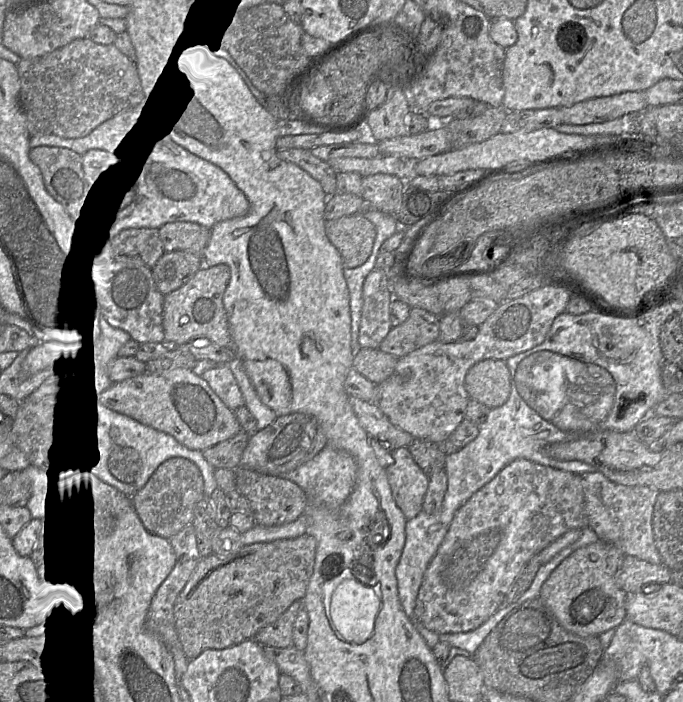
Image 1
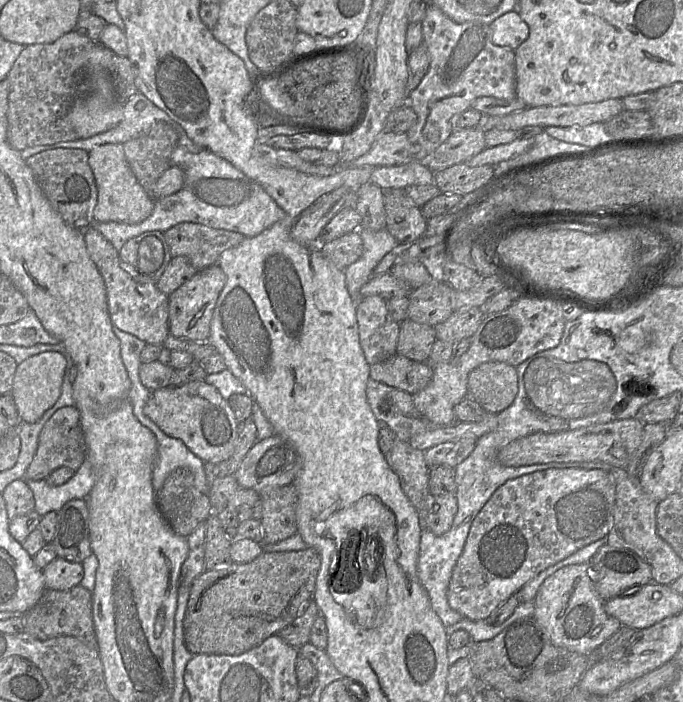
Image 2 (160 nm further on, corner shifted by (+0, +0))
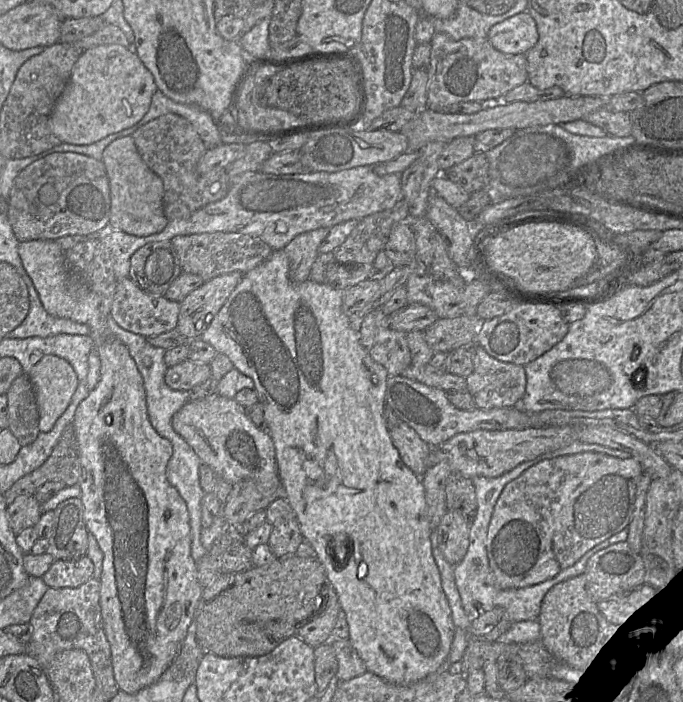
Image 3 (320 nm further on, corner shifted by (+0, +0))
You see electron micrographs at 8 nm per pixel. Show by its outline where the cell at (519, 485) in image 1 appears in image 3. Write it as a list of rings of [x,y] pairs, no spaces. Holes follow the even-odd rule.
[[[582,452],[539,461],[509,482],[493,510],[486,537],[490,572],[500,589],[524,588],[552,579],[596,545],[626,529],[631,521],[643,466],[632,456],[619,459]]]

